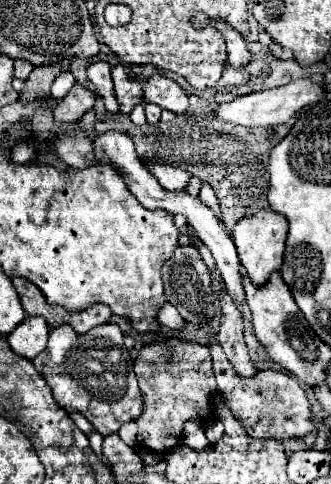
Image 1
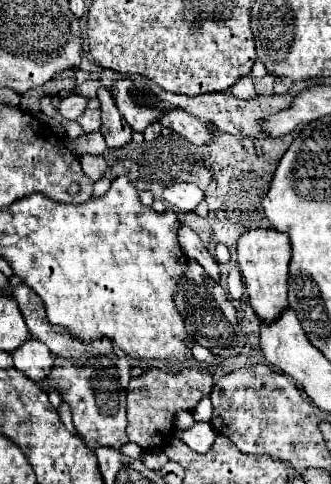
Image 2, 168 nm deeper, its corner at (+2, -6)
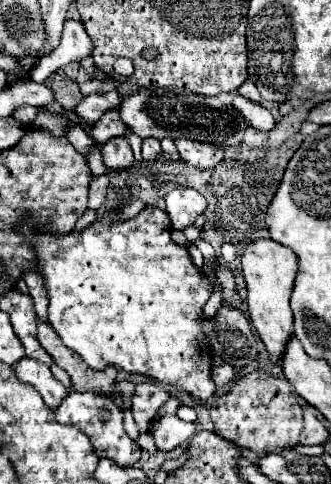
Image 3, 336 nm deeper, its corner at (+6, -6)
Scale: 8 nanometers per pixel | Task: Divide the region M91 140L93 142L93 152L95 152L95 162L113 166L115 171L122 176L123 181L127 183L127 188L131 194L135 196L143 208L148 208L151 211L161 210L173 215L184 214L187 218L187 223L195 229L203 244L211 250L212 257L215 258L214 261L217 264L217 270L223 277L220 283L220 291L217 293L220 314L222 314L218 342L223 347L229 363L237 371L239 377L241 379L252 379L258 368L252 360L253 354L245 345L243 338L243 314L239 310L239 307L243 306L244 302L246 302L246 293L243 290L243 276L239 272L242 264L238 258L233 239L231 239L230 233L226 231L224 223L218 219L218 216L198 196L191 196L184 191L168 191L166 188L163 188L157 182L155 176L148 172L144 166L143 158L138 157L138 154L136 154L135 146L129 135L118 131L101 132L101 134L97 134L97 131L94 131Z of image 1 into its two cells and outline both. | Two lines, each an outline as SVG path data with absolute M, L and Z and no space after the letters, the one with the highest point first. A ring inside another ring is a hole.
M94 131L91 140L93 142L93 152L95 152L95 162L113 166L115 171L122 176L123 181L127 183L127 188L131 194L135 196L143 208L148 208L151 211L161 210L173 215L184 214L186 216L187 223L195 229L203 244L211 250L212 257L215 258L214 261L217 264L217 270L223 277L222 283L226 286L228 294L230 294L238 308L243 306L244 302L246 302L246 293L243 290L243 276L239 272L242 264L238 258L233 239L231 239L230 233L226 231L224 223L218 219L218 216L198 196L191 196L184 191L168 191L163 188L157 182L155 176L148 172L144 166L143 158L138 157L138 154L136 154L135 146L129 135L118 131L101 132L101 134Z
M220 283L220 291L217 293L218 303L220 305L220 330L218 334L218 342L229 363L237 371L241 379L252 379L258 368L252 360L252 353L245 345L243 335L243 314L238 306L232 300L230 294L226 290L224 283Z

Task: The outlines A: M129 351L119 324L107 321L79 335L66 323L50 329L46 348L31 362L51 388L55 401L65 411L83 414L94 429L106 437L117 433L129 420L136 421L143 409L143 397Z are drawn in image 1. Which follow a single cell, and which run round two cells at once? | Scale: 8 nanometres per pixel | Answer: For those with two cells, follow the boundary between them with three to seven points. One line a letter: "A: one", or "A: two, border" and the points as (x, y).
A: one

